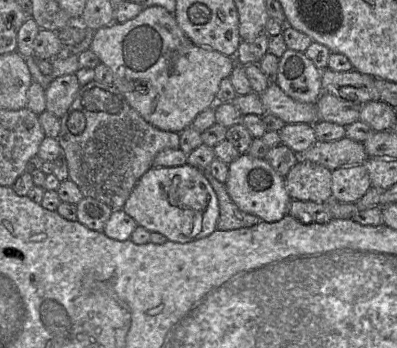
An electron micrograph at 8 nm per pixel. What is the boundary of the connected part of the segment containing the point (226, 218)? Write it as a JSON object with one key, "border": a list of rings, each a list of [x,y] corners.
{"border":[[[202,169],[206,179],[214,189],[219,201],[219,220],[217,230],[235,230],[252,227],[261,219],[253,214],[241,211],[230,198],[225,183],[219,182],[208,169]]]}

